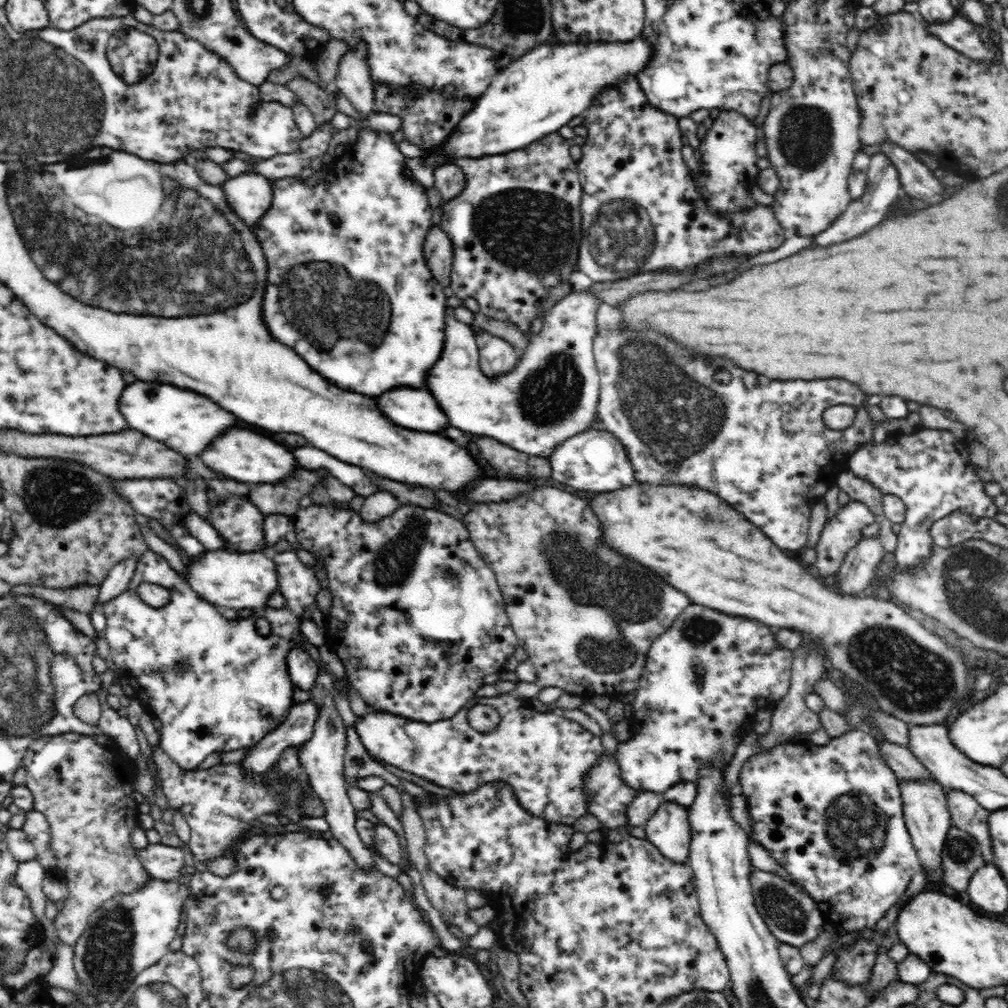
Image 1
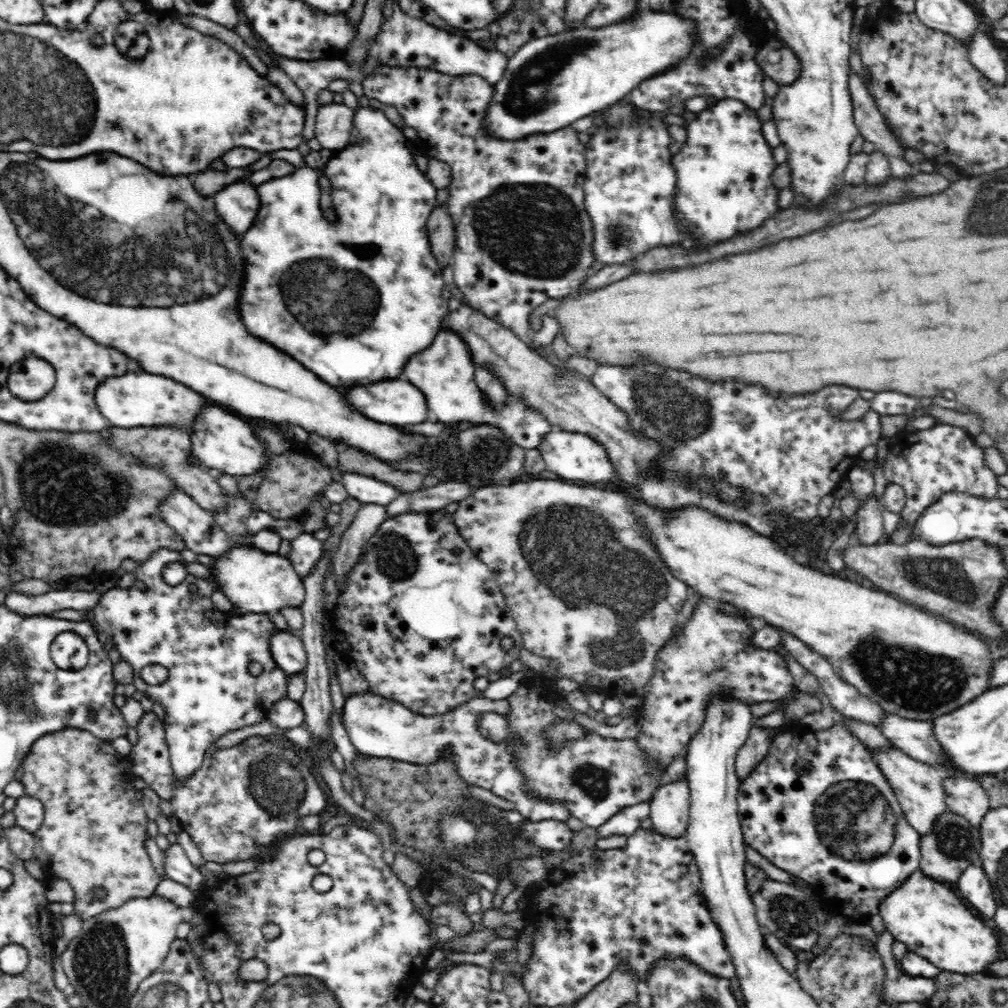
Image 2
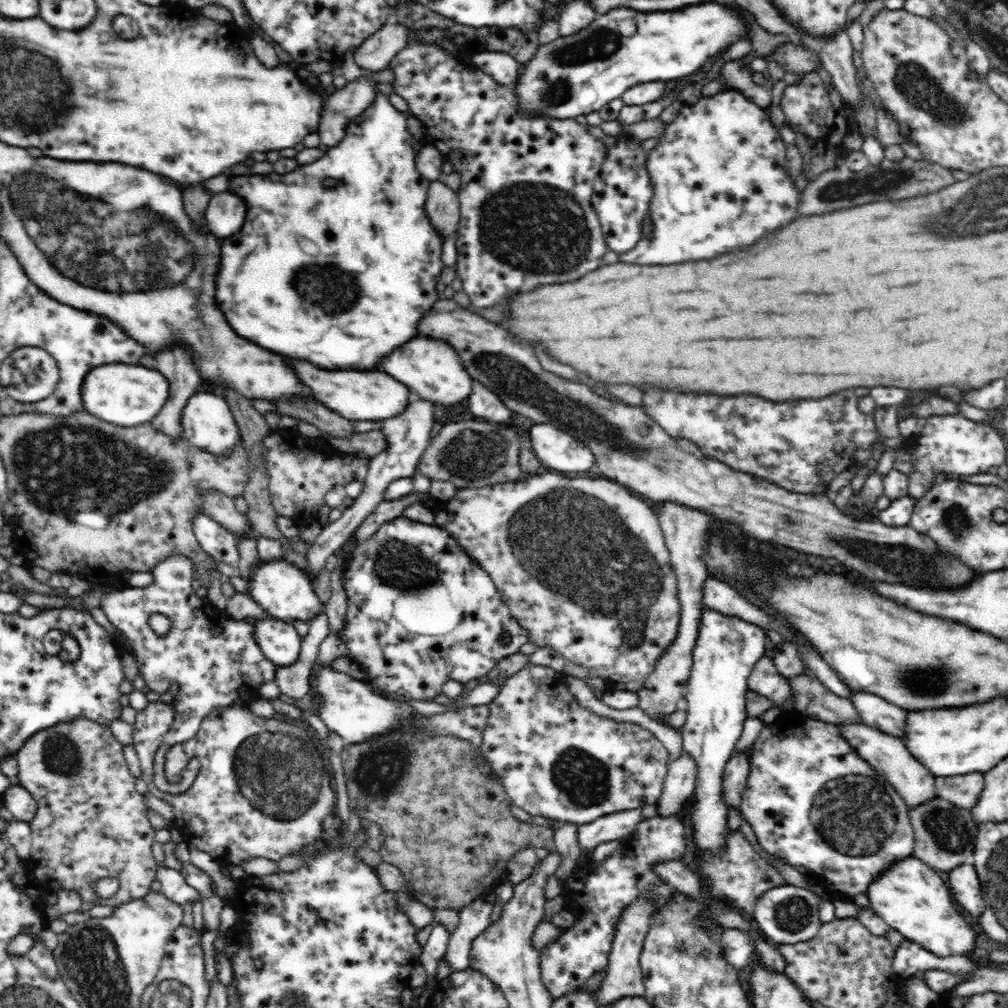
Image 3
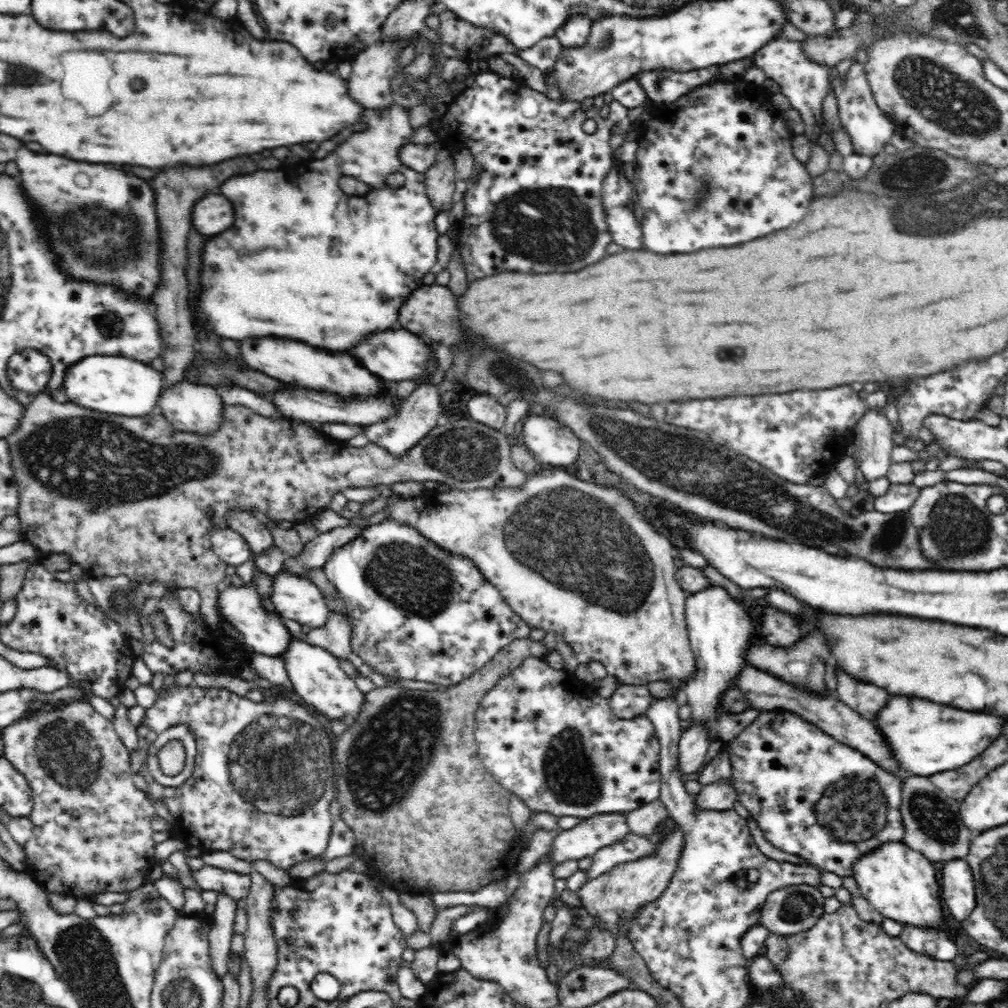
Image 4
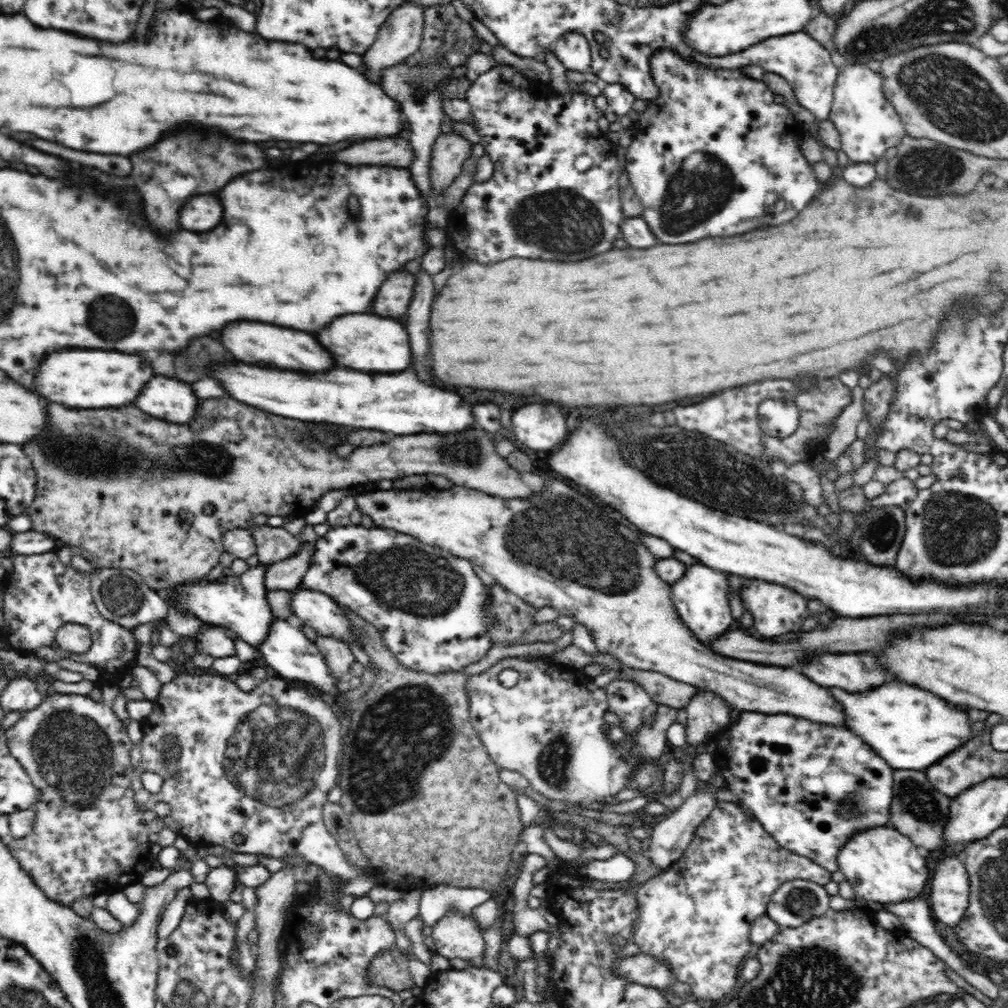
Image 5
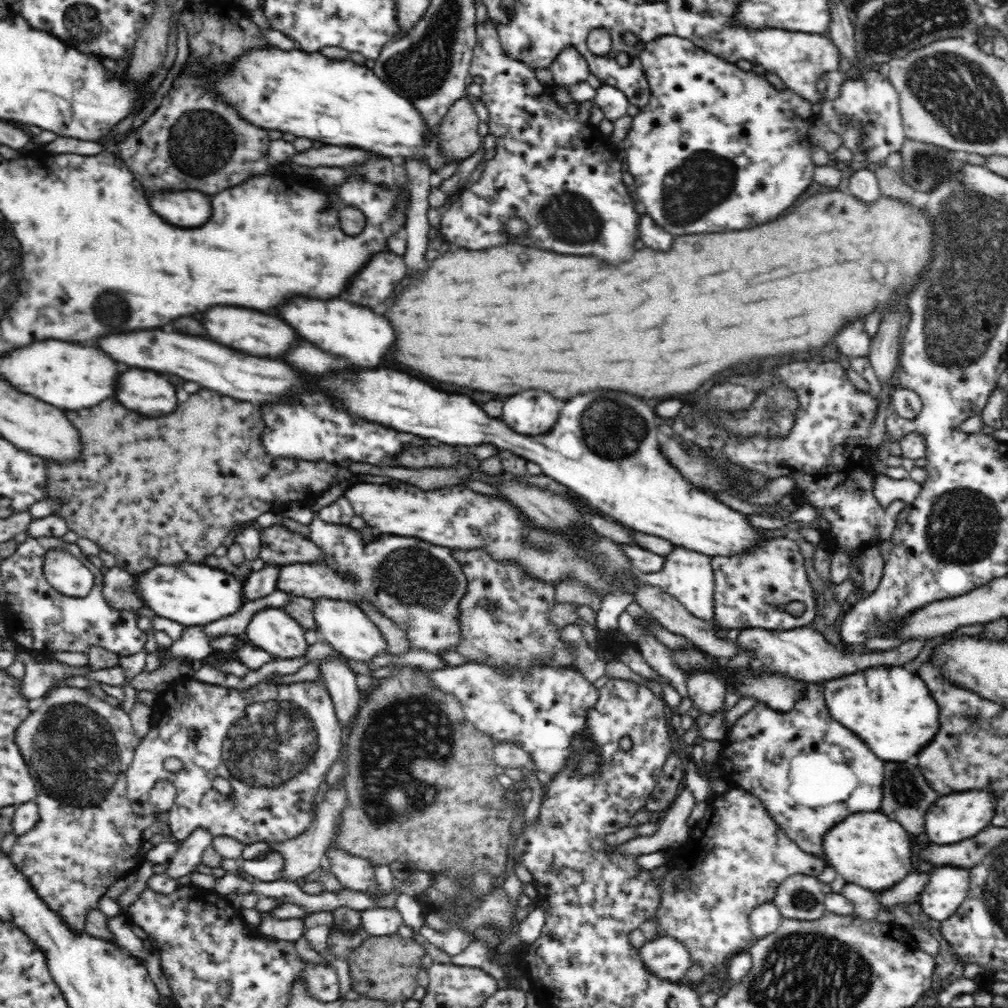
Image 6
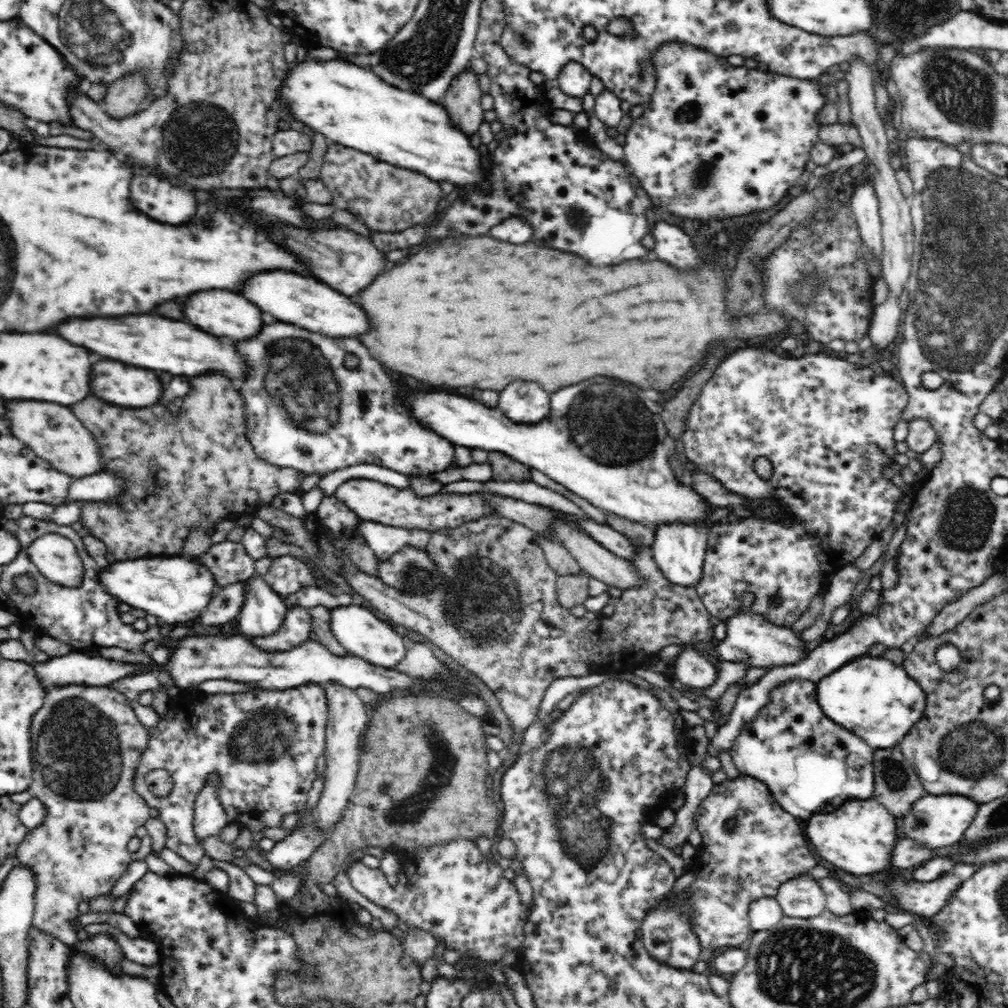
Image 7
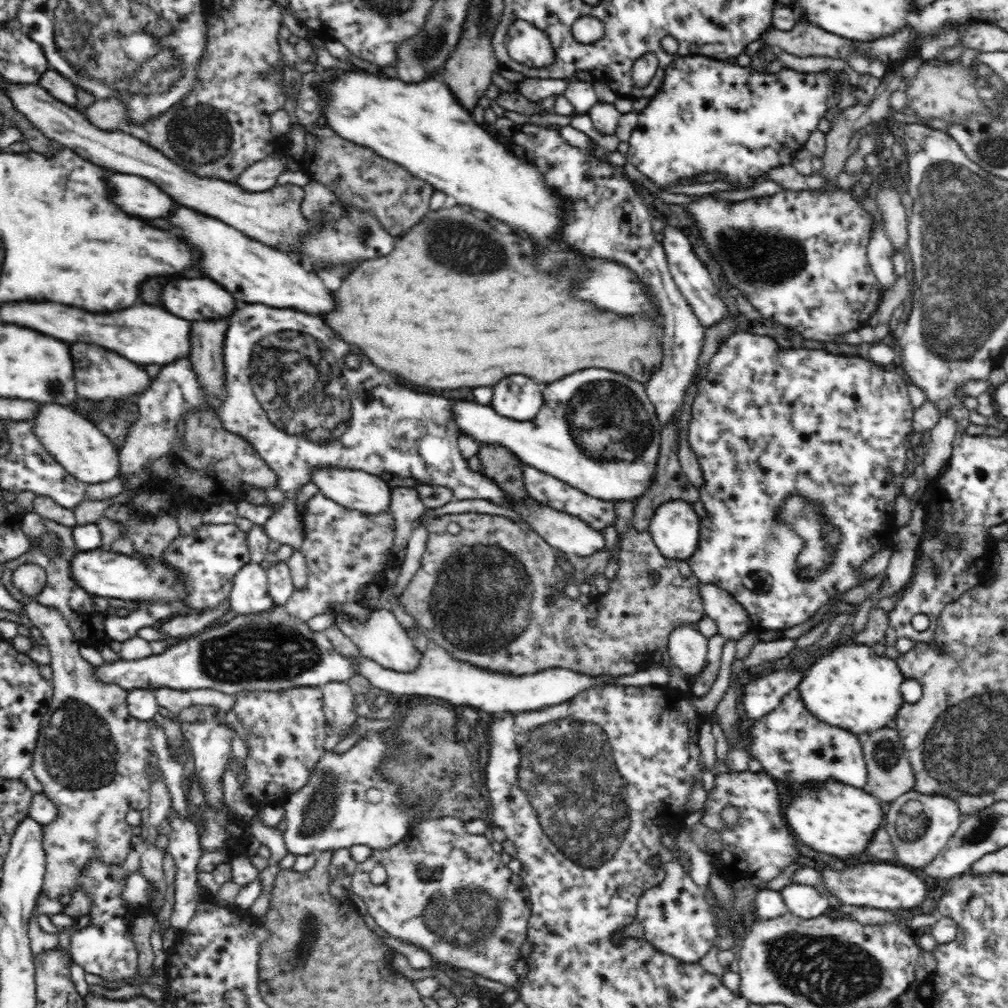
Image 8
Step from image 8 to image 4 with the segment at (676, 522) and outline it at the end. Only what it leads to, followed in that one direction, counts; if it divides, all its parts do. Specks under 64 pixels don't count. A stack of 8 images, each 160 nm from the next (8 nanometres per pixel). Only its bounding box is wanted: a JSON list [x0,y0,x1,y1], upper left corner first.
[681,583,762,744]

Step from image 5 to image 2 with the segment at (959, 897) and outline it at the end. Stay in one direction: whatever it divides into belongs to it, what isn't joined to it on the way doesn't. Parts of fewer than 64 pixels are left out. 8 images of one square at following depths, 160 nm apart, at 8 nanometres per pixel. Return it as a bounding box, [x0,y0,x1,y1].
[956,864,997,919]

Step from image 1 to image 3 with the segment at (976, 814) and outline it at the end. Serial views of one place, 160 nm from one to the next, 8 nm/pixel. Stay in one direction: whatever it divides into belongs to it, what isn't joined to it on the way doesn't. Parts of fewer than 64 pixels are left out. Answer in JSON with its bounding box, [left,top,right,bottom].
[935,772,984,809]

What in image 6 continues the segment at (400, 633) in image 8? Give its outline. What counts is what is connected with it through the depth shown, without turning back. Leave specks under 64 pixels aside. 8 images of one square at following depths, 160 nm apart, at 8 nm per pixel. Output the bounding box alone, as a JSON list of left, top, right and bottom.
[314,598,386,662]

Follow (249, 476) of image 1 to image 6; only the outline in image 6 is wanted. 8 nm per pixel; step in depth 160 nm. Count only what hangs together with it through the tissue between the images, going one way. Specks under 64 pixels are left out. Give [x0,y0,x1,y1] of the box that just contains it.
[118,370,176,417]

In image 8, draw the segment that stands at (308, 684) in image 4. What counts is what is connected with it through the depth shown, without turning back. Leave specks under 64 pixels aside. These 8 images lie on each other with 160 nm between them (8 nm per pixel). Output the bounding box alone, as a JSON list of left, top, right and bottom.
[229,562,275,614]

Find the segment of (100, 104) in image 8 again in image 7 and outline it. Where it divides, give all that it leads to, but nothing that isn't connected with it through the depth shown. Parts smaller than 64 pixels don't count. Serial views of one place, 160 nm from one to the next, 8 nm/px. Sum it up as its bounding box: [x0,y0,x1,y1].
[103,71,148,118]

